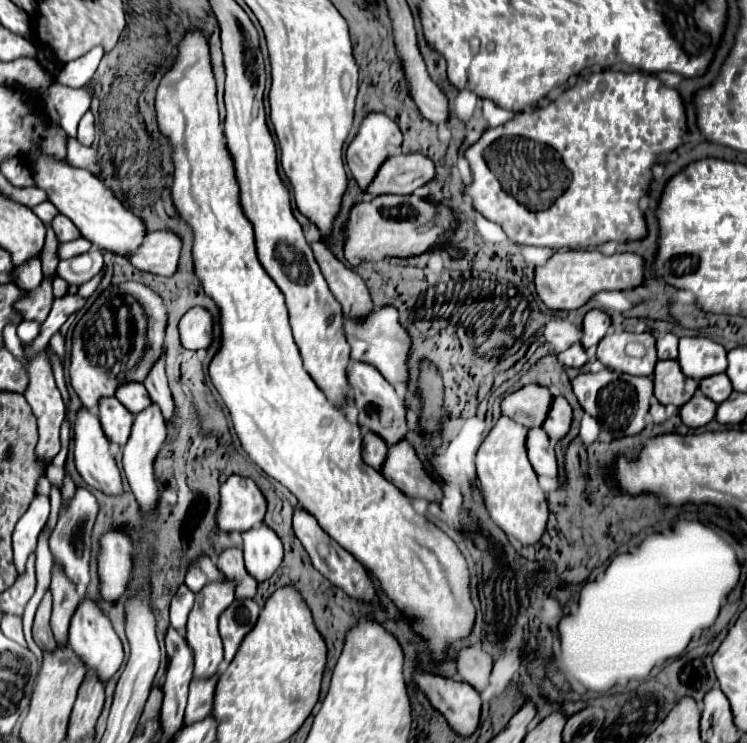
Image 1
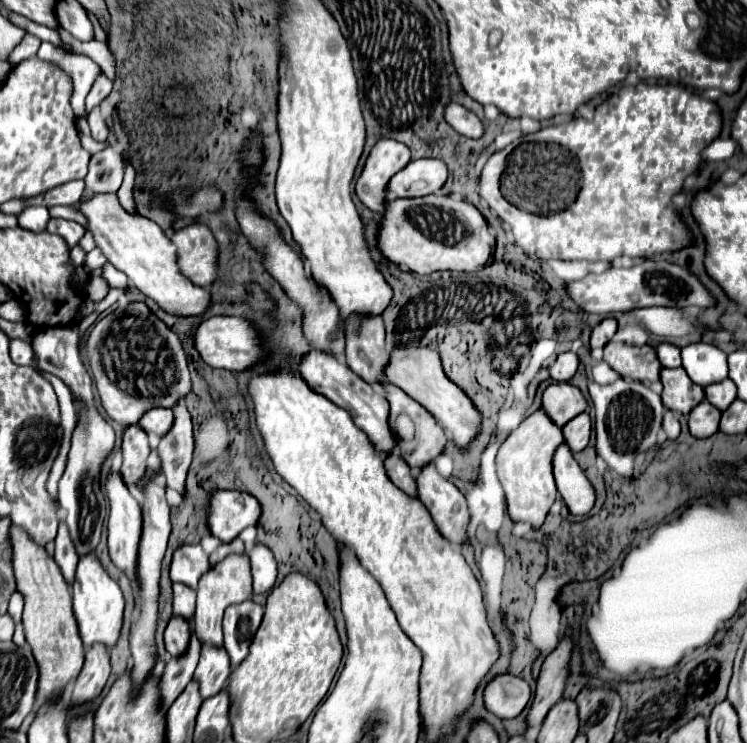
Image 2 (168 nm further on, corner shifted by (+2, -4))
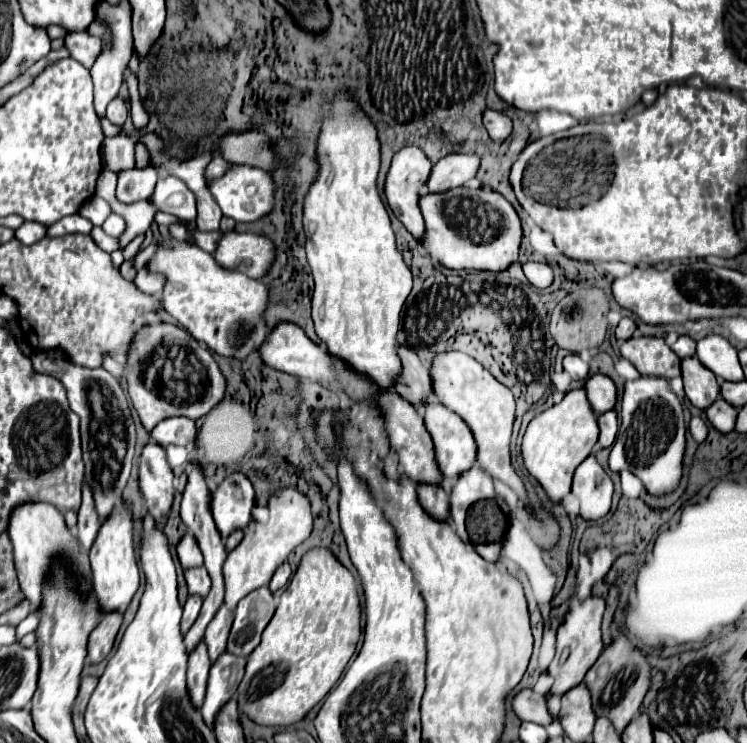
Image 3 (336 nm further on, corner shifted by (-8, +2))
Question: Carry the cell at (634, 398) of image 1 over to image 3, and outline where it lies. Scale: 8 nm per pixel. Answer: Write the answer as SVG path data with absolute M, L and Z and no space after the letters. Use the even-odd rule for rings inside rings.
M638 377L624 383L618 435L610 451L612 471L628 469L652 495L670 493L682 477L682 455L686 445L686 425L678 397L662 377Z

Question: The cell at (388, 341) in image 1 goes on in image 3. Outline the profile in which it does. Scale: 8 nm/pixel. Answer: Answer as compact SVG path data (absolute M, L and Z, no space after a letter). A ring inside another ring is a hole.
M460 351L438 353L430 363L430 377L436 399L450 411L458 413L470 427L478 449L478 465L494 479L506 483L520 501L526 501L524 483L510 465L510 435L514 423L514 397L510 389L498 383L478 361Z

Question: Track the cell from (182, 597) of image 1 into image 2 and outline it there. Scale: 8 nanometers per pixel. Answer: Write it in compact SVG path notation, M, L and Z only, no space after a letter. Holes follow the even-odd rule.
M174 583L172 589L174 589L174 615L190 619L196 607L196 591L180 583Z

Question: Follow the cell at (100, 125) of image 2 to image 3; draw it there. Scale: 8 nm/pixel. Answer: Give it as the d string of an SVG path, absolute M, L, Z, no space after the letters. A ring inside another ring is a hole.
M116 97L114 101L110 101L110 105L108 105L108 109L106 109L106 117L108 117L114 125L118 125L118 127L124 125L124 121L126 121L126 117L128 117L128 109L126 109L126 105L124 105L124 101L122 101L120 97Z

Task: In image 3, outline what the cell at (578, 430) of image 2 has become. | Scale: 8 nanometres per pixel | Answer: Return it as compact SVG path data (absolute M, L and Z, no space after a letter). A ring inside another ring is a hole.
M606 411L606 413L598 415L598 429L600 429L600 435L598 435L598 443L594 445L594 451L610 447L614 443L614 437L616 437L616 431L618 431L616 413Z

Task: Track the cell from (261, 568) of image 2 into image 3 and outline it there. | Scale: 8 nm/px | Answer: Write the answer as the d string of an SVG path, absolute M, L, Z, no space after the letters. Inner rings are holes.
M282 563L282 565L274 571L274 575L272 575L272 581L270 581L270 591L274 593L274 591L282 589L282 587L288 583L288 577L290 577L290 565L288 565L288 563Z

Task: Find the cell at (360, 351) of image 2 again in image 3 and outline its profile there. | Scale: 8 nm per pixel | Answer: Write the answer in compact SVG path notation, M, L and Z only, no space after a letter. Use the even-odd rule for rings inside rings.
M398 347L398 357L402 363L402 369L396 377L394 389L410 403L418 405L424 403L426 395L430 393L430 375L428 365L420 363L418 355L408 347Z

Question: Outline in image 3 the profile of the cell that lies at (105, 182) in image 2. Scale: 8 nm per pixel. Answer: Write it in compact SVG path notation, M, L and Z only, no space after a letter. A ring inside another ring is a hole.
M154 167L118 171L118 187L116 187L118 201L134 203L140 199L148 199L154 191L154 185L156 185L156 169Z

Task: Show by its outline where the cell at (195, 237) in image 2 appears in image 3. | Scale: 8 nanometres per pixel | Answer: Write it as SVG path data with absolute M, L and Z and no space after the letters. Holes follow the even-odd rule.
M222 233L218 239L214 259L220 267L230 271L240 271L248 277L258 279L266 267L270 267L270 255L274 245L254 233Z

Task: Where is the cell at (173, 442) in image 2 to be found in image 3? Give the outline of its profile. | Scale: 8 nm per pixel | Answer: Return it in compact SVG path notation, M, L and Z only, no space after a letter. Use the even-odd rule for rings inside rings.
M190 461L190 473L188 473L188 481L186 481L186 489L184 489L184 495L182 495L182 503L180 503L180 519L182 523L188 527L188 531L196 537L198 545L200 545L200 551L204 555L204 567L212 579L212 589L208 593L208 597L204 599L204 605L202 605L202 611L194 623L194 627L190 627L190 631L184 635L184 645L186 645L186 653L192 653L198 643L204 639L204 631L208 627L208 623L214 619L214 615L218 613L220 605L222 605L222 563L226 559L226 549L224 549L224 541L214 525L214 519L212 519L212 511L210 511L210 489L204 481L204 475L202 475L202 467L198 461Z

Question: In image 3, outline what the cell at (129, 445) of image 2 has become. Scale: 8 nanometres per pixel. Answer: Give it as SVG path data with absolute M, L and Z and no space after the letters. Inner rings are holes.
M150 441L144 445L142 455L140 455L140 469L138 469L138 479L140 479L140 489L146 497L148 513L160 525L162 515L168 513L174 497L174 487L172 487L172 469L166 461L164 447Z

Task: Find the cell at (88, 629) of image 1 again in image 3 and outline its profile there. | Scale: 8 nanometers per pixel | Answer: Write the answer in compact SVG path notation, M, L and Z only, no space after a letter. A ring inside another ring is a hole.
M124 505L116 507L114 513L102 523L98 537L90 549L90 565L92 565L94 595L100 611L102 613L124 611L140 585L140 569L136 561L136 537L128 507Z

